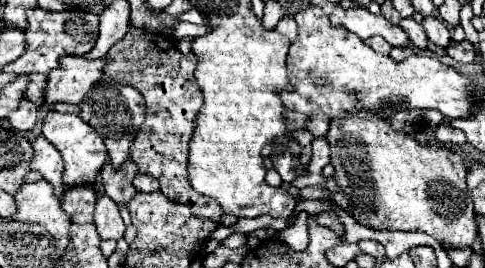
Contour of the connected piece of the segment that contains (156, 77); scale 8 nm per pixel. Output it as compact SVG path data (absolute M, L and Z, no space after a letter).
M128 25L128 33L112 51L106 55L106 75L122 81L122 85L132 85L138 89L146 103L146 121L132 143L130 159L138 165L138 173L148 173L160 181L160 191L172 199L188 205L194 217L210 219L220 223L222 209L216 201L196 193L188 181L188 137L192 137L192 125L196 125L196 113L202 105L202 93L196 85L192 73L196 69L196 55L184 55L176 49L176 41L162 37L144 27Z

